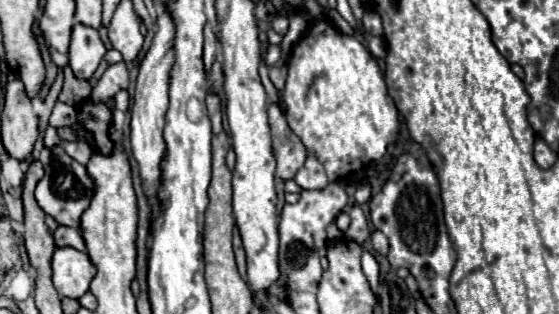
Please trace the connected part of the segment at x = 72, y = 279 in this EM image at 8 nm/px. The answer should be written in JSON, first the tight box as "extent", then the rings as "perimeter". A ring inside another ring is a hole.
{"extent":[52,248,94,298],"perimeter":[[[58,248],[52,258],[52,282],[60,296],[64,298],[82,298],[88,288],[90,280],[94,278],[94,264],[86,252],[78,252],[74,248]]]}

